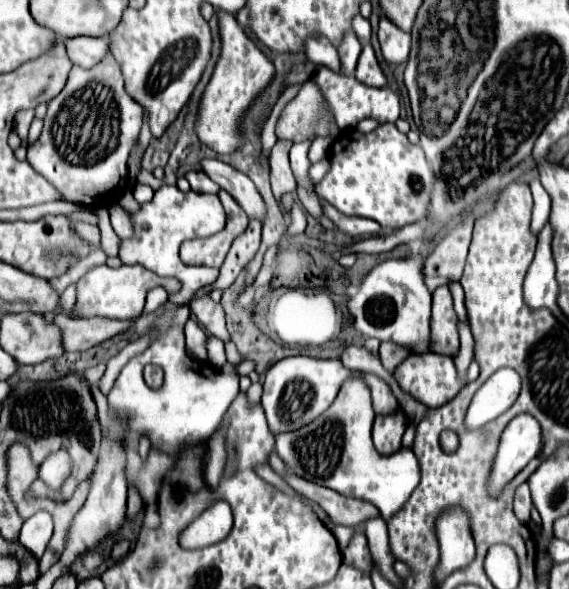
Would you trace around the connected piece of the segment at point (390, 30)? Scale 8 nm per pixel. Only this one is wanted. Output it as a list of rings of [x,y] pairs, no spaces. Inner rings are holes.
[[[380,16],[380,28],[378,28],[378,40],[382,48],[382,56],[388,64],[404,64],[410,54],[410,34],[400,30],[396,24],[392,24],[386,16]]]

